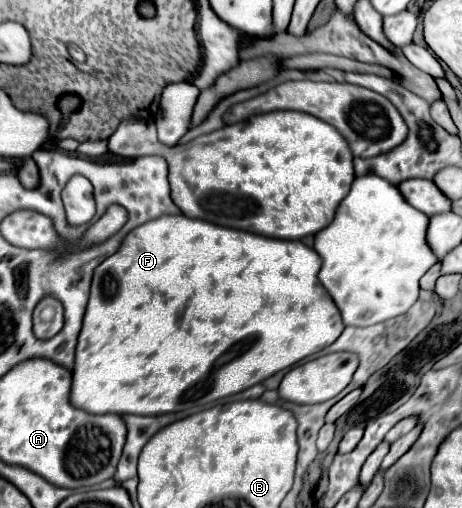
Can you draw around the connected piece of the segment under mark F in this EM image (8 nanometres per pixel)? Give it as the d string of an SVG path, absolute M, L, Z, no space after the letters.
M185 214L179 216L161 216L157 220L145 222L125 236L117 254L109 256L97 270L91 286L91 302L85 314L85 324L79 334L75 368L73 368L73 384L71 384L71 404L89 412L89 414L141 414L155 416L167 412L179 412L189 408L207 406L219 398L237 394L247 390L265 378L273 376L279 370L291 368L299 360L321 352L329 344L333 344L343 332L341 312L331 300L329 292L321 286L317 274L321 270L321 256L305 246L299 240L277 240L259 236L245 230L233 230L225 226L217 226L199 218L189 218Z

